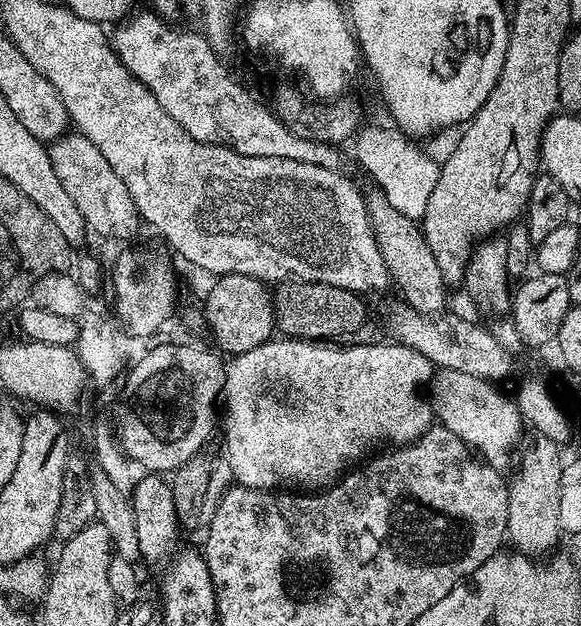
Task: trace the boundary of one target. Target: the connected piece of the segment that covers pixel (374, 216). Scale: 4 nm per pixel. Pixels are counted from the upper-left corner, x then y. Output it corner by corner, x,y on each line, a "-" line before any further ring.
369,192
366,197
368,218
378,243
378,251
382,251
382,259
388,268
391,284
400,288
403,302
412,309
433,315
441,312
445,308
446,282
442,271
438,271
438,259
434,259
434,251
430,251
426,243
423,228
415,220
395,210
382,192
373,192

